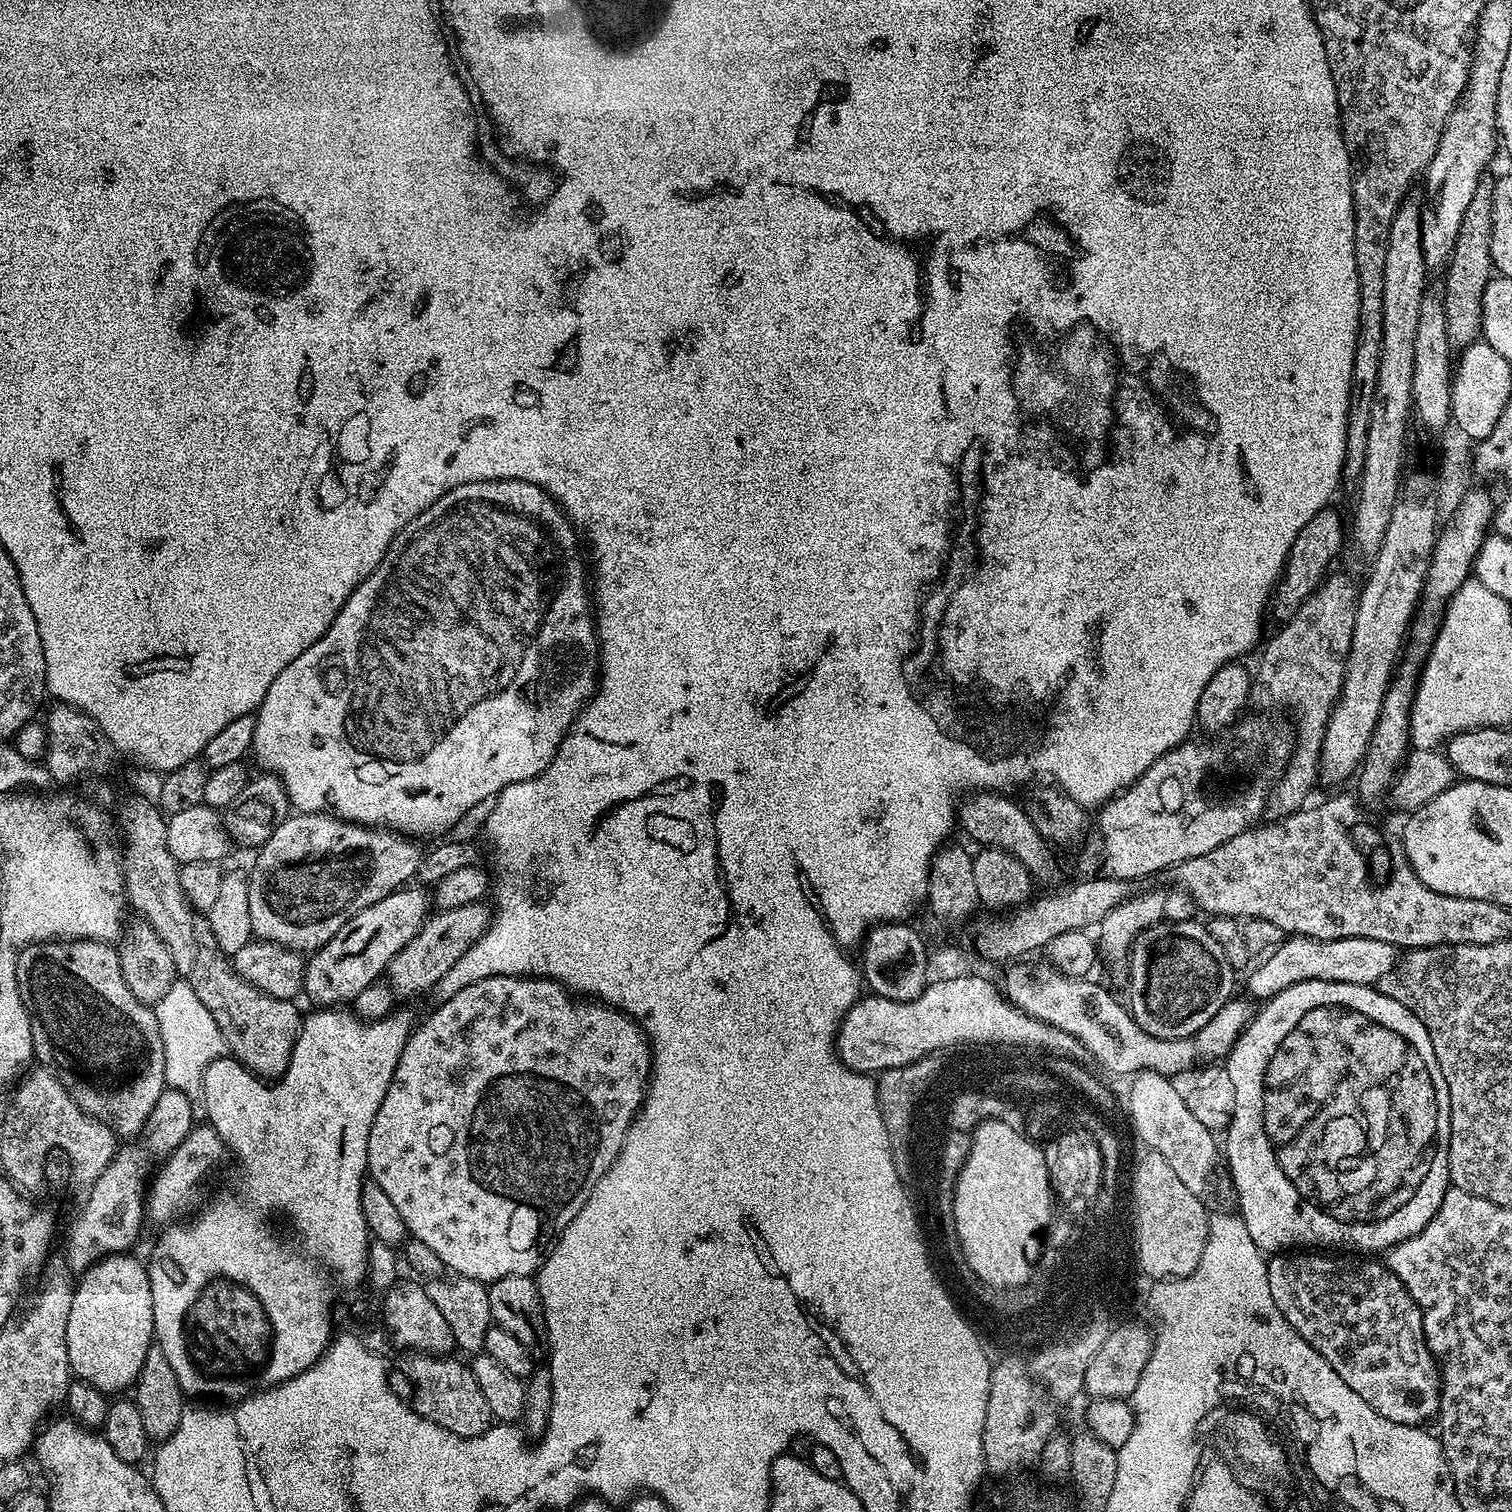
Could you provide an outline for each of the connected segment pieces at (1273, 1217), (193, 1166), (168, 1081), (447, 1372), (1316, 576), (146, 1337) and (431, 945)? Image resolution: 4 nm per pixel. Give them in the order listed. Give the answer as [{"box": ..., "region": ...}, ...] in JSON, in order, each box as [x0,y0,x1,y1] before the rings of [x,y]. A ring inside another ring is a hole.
[{"box":[1222,980,1450,1254],"region":[[[1307,980],[1298,982],[1286,990],[1279,992],[1273,1000],[1267,1001],[1264,1008],[1253,1015],[1252,1021],[1244,1028],[1244,1032],[1236,1040],[1236,1045],[1226,1057],[1226,1069],[1230,1074],[1230,1080],[1234,1082],[1234,1108],[1232,1120],[1226,1129],[1226,1137],[1222,1140],[1222,1156],[1228,1159],[1228,1172],[1232,1175],[1232,1184],[1236,1187],[1236,1200],[1240,1203],[1238,1215],[1244,1221],[1246,1230],[1250,1230],[1250,1238],[1265,1254],[1280,1254],[1285,1250],[1328,1250],[1333,1244],[1340,1248],[1361,1248],[1364,1252],[1387,1253],[1395,1244],[1406,1242],[1414,1238],[1430,1222],[1430,1218],[1436,1216],[1436,1212],[1442,1206],[1444,1196],[1448,1193],[1450,1181],[1448,1179],[1448,1143],[1450,1142],[1450,1094],[1446,1090],[1446,1078],[1442,1078],[1442,1070],[1438,1066],[1438,1058],[1434,1054],[1434,1046],[1430,1046],[1430,1034],[1426,1034],[1426,1026],[1418,1022],[1416,1015],[1402,1002],[1394,1002],[1394,998],[1386,998],[1379,987],[1367,984],[1347,984],[1346,982],[1322,982],[1321,980]]]},{"box":[146,1126,226,1226],"region":[[[210,1126],[203,1127],[193,1127],[190,1135],[168,1155],[151,1177],[150,1187],[146,1192],[146,1216],[151,1223],[153,1220],[159,1226],[175,1225],[201,1203],[200,1187],[203,1186],[204,1179],[219,1166],[220,1159],[226,1156],[224,1143],[215,1130]]]},{"box":[154,979,226,1106],"region":[[[177,979],[170,990],[166,990],[166,994],[162,994],[154,1011],[162,1034],[165,1085],[182,1090],[182,1094],[186,1094],[194,1106],[199,1105],[204,1098],[202,1082],[206,1066],[226,1052],[222,1034],[214,1022],[214,1014],[210,1014],[210,1010],[198,1002],[198,994],[194,994],[192,987],[181,979]]]},{"box":[400,1352,494,1436],"region":[[[412,1352],[411,1354],[405,1355],[408,1356],[404,1361],[400,1364],[400,1376],[405,1380],[406,1383],[412,1387],[412,1396],[410,1395],[410,1403],[412,1409],[414,1409],[417,1414],[420,1416],[425,1416],[427,1420],[430,1422],[434,1422],[438,1426],[442,1426],[446,1430],[450,1430],[454,1434],[458,1434],[459,1436],[481,1436],[482,1433],[485,1432],[487,1428],[492,1427],[494,1421],[492,1419],[492,1411],[490,1410],[490,1406],[486,1406],[486,1398],[482,1395],[482,1389],[478,1386],[478,1382],[474,1382],[474,1374],[472,1373],[471,1367],[467,1363],[464,1364],[460,1360],[448,1360],[452,1358],[445,1358],[440,1354],[425,1354],[422,1352]]]},{"box":[1270,506,1346,622],"region":[[[1336,506],[1323,508],[1302,530],[1298,530],[1298,538],[1294,538],[1294,546],[1290,546],[1290,554],[1284,563],[1284,575],[1280,578],[1280,583],[1276,585],[1276,590],[1270,601],[1271,615],[1276,615],[1280,622],[1288,620],[1304,604],[1304,599],[1312,595],[1320,587],[1322,581],[1329,575],[1332,563],[1336,560],[1336,555],[1346,544],[1346,520],[1340,517],[1340,512]]]},{"box":[66,1254,154,1394],"region":[[[121,1254],[119,1256],[107,1256],[105,1260],[99,1260],[96,1264],[85,1271],[75,1285],[72,1293],[72,1301],[70,1302],[70,1318],[66,1318],[66,1350],[70,1358],[70,1366],[72,1367],[72,1374],[75,1379],[86,1380],[92,1384],[96,1389],[105,1394],[124,1394],[124,1392],[135,1385],[137,1378],[140,1377],[142,1370],[142,1362],[146,1358],[148,1349],[154,1344],[154,1298],[150,1290],[150,1278],[148,1277],[148,1269],[143,1263],[140,1264],[132,1257],[132,1254]]]},{"box":[386,902,493,997],"region":[[[477,902],[429,915],[420,927],[420,933],[410,938],[410,942],[406,942],[406,946],[402,946],[398,954],[394,954],[386,969],[387,983],[392,985],[397,997],[431,993],[436,983],[446,974],[450,974],[450,966],[454,966],[454,962],[458,962],[458,958],[462,958],[466,950],[470,950],[473,944],[477,944],[484,937],[484,932],[492,923],[493,909],[489,905],[487,908],[485,904]]]}]

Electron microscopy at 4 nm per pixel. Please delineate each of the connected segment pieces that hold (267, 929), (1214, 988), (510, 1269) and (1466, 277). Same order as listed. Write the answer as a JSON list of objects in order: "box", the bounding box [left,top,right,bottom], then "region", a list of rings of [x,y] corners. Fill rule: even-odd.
[{"box":[248,812,422,954],"region":[[[305,812],[303,814],[290,814],[280,823],[278,830],[270,834],[266,843],[259,845],[255,853],[256,861],[248,872],[248,885],[250,886],[250,926],[255,939],[269,940],[275,944],[281,944],[284,948],[290,948],[293,952],[301,954],[311,954],[316,949],[321,948],[354,914],[358,914],[366,906],[374,906],[382,898],[386,898],[392,892],[397,892],[399,888],[405,887],[409,883],[411,876],[415,877],[420,871],[422,863],[422,852],[415,839],[409,838],[403,834],[397,834],[384,826],[365,826],[362,824],[352,824],[349,820],[339,820],[337,816],[330,816],[323,812]]]},{"box":[1126,919,1237,1040],"region":[[[1195,919],[1186,922],[1159,922],[1144,929],[1138,934],[1128,953],[1126,968],[1128,968],[1128,1000],[1133,1020],[1146,1034],[1163,1040],[1177,1040],[1192,1036],[1218,1010],[1222,1010],[1225,1002],[1233,999],[1232,987],[1236,984],[1237,973],[1230,966],[1226,954],[1222,954],[1222,946],[1210,938],[1207,927],[1203,923],[1196,924]]]},{"box":[367,976,652,1282],"region":[[[491,976],[490,978],[482,978],[478,982],[470,982],[470,986],[462,986],[462,990],[458,990],[458,994],[454,994],[449,1000],[439,1001],[435,1006],[437,1008],[421,1024],[419,1021],[413,1027],[412,1034],[398,1058],[398,1066],[394,1070],[390,1090],[386,1090],[386,1098],[382,1098],[382,1106],[378,1106],[378,1114],[374,1114],[374,1126],[370,1126],[370,1142],[368,1143],[367,1175],[376,1180],[378,1186],[382,1186],[382,1190],[386,1190],[386,1195],[392,1199],[394,1207],[401,1212],[402,1222],[406,1222],[409,1237],[418,1242],[426,1242],[426,1246],[430,1246],[430,1250],[434,1250],[434,1254],[438,1254],[438,1258],[444,1264],[445,1269],[451,1270],[453,1268],[453,1273],[456,1276],[465,1276],[481,1282],[491,1282],[507,1276],[532,1276],[540,1271],[540,1267],[544,1265],[544,1259],[548,1257],[549,1252],[566,1230],[566,1226],[570,1226],[570,1222],[574,1222],[578,1210],[582,1210],[582,1206],[586,1206],[594,1186],[598,1186],[598,1182],[618,1158],[622,1146],[626,1142],[626,1134],[630,1130],[633,1120],[636,1119],[637,1112],[644,1106],[644,1093],[648,1091],[648,1078],[652,1074],[652,1046],[649,1044],[643,1028],[625,1012],[611,1008],[608,1004],[602,1004],[595,998],[577,998],[563,984],[558,983],[557,980],[549,980],[546,976]]]},{"box":[1442,178,1496,350],"region":[[[1485,178],[1478,182],[1478,190],[1474,190],[1474,199],[1466,210],[1466,218],[1462,218],[1462,226],[1458,230],[1458,242],[1454,242],[1454,250],[1446,266],[1448,274],[1442,285],[1446,330],[1452,347],[1456,350],[1463,350],[1468,345],[1477,343],[1482,336],[1480,330],[1482,294],[1494,275],[1490,258],[1490,232],[1494,214],[1495,185],[1496,180],[1492,178]]]}]

